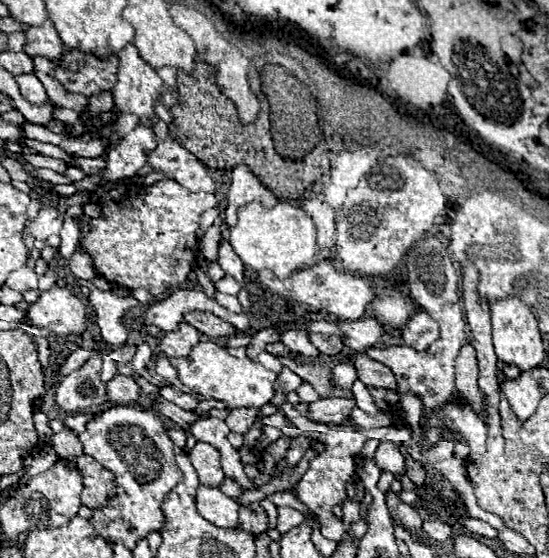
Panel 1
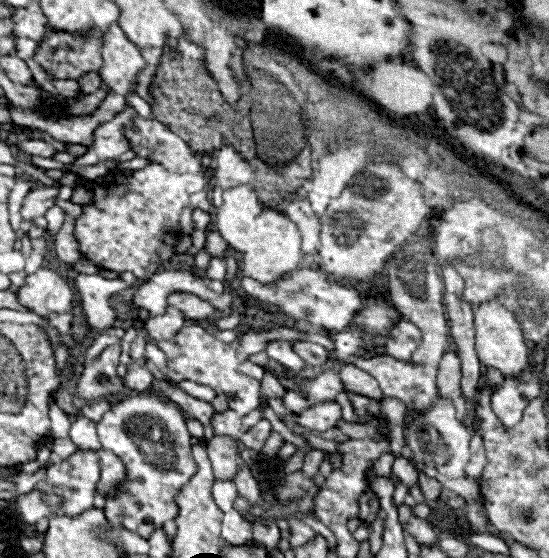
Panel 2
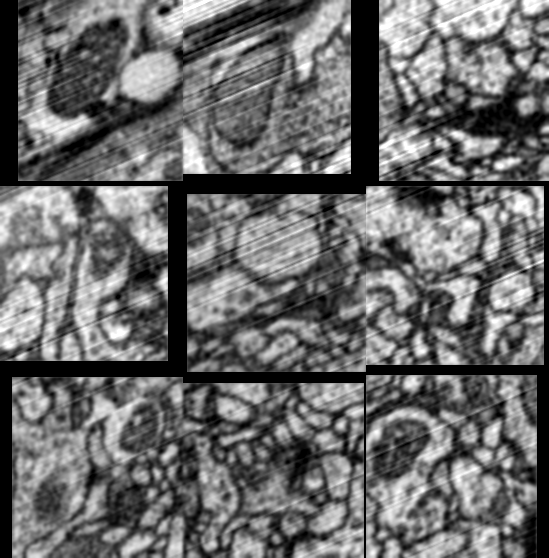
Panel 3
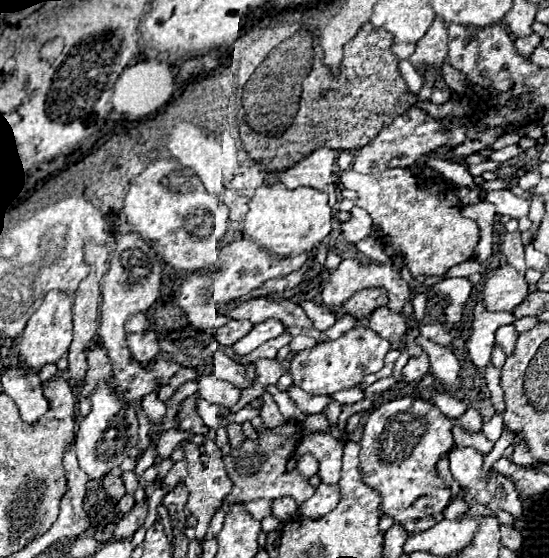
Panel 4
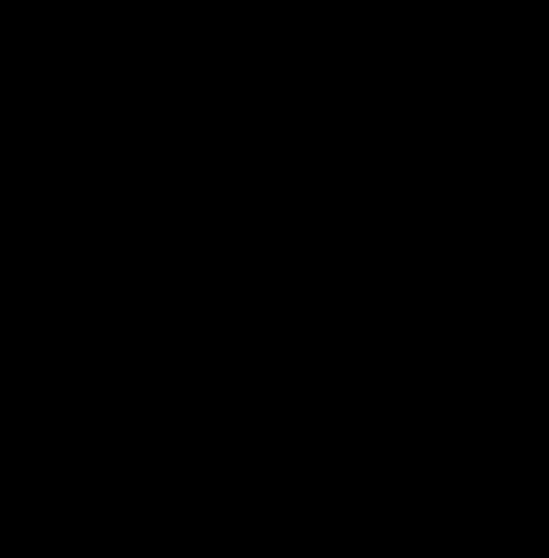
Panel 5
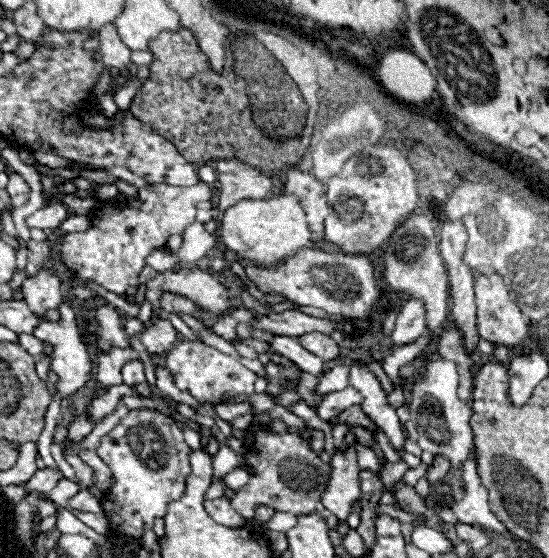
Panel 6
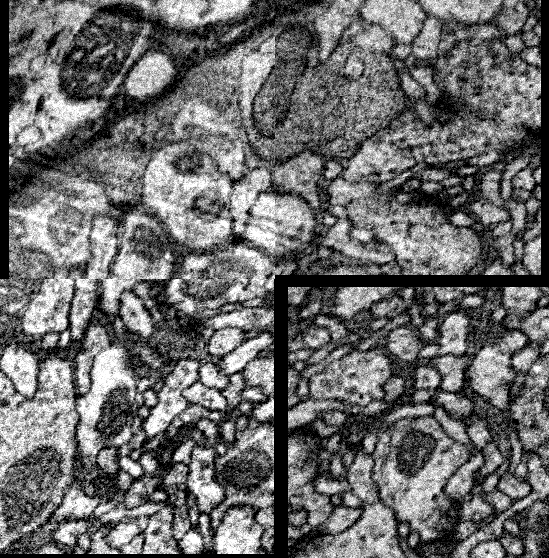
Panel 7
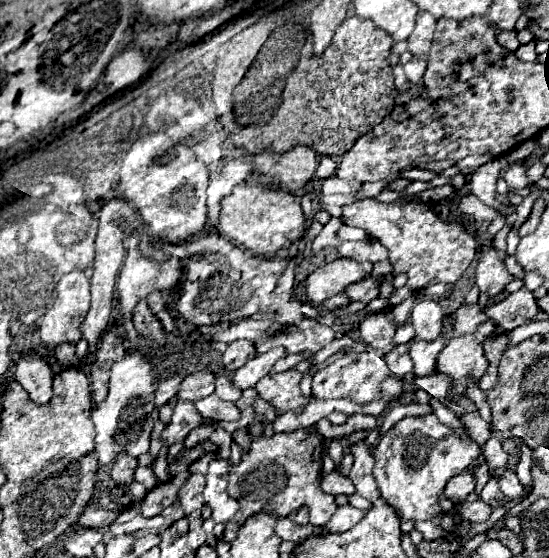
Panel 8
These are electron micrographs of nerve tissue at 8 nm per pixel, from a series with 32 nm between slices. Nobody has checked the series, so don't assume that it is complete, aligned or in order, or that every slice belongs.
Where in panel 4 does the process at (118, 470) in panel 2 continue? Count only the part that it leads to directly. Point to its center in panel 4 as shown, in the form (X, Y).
(442, 467)

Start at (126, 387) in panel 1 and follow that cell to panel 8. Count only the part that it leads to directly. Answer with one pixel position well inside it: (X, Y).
(399, 364)

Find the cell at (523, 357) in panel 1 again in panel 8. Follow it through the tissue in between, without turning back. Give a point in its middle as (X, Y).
(63, 324)

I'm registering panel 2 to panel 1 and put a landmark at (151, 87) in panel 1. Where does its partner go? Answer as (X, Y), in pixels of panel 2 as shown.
(137, 70)

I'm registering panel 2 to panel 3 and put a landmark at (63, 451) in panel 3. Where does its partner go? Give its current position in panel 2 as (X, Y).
(509, 465)

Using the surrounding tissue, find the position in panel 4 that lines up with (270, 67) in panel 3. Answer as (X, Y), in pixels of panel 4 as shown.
(299, 62)

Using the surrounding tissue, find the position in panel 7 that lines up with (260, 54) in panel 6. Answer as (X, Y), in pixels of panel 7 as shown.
(280, 49)

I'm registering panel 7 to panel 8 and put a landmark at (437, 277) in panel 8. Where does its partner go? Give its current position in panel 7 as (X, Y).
(465, 291)

